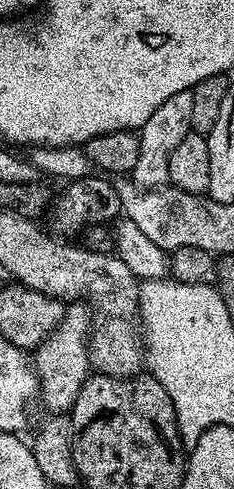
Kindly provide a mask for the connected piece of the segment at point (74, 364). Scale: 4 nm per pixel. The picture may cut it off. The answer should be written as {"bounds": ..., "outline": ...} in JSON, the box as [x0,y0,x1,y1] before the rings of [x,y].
{"bounds":[35,302,91,413],"outline":[[[74,302],[66,310],[65,320],[62,321],[60,327],[52,331],[49,338],[35,348],[37,378],[43,384],[43,399],[45,395],[46,405],[51,410],[57,411],[53,413],[65,413],[72,408],[73,402],[79,397],[79,389],[83,389],[86,379],[91,374],[91,368],[89,368],[89,351],[91,355],[91,347],[90,344],[89,347],[85,344],[85,334],[91,331],[88,309],[90,310],[84,302]]]}

